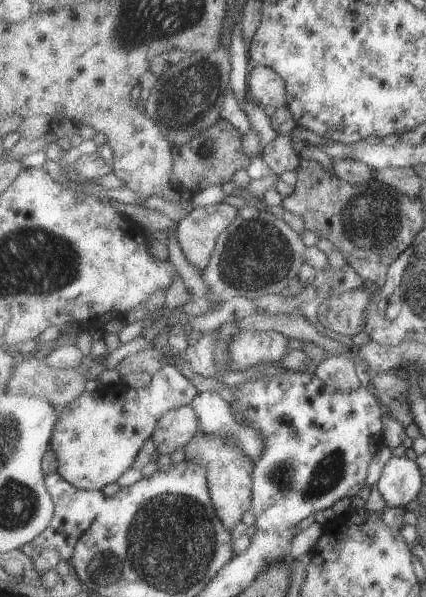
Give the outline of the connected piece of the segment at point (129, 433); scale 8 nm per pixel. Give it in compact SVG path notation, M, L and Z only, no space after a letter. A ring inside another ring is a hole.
M169 363L154 374L153 382L148 387L142 389L130 388L127 383L120 381L112 385L100 385L92 392L82 391L78 399L62 412L56 424L52 449L59 462L59 472L80 489L102 491L134 466L140 450L154 436L162 418L172 410L191 405L200 393L198 386L181 374L180 367Z

